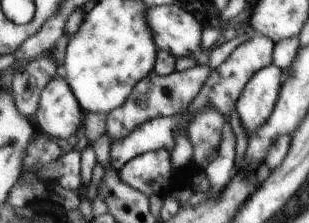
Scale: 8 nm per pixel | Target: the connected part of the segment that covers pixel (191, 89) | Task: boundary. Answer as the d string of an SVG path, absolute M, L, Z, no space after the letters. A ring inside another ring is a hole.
M195 65L183 71L173 71L171 74L159 76L157 73L138 82L131 91L129 98L115 110L107 115L106 133L110 136L112 144L126 137L146 120L155 117L170 117L185 112L195 96L198 95L203 83L212 70L208 65Z

